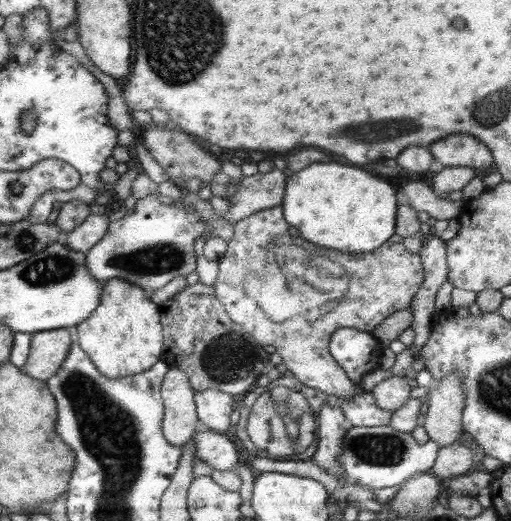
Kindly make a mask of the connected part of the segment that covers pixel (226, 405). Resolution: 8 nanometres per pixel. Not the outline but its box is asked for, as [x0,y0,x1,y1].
[194,389,239,434]

